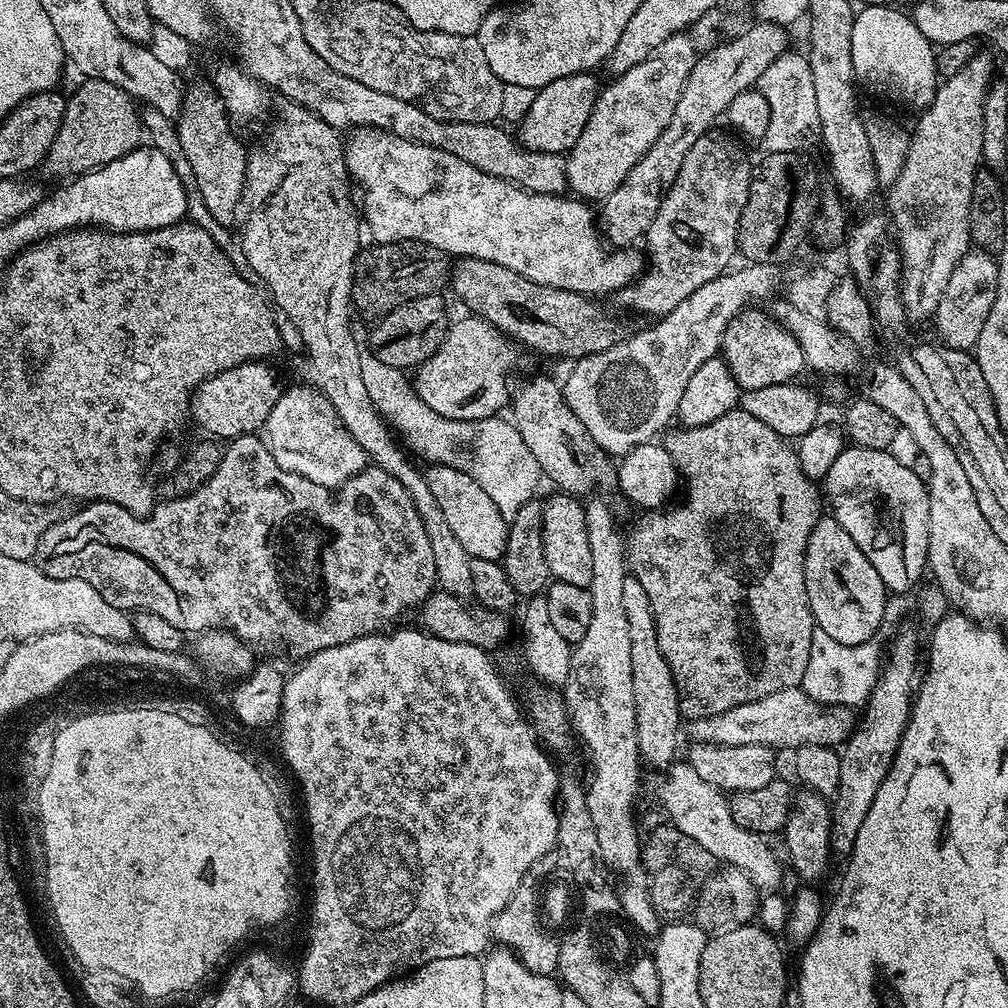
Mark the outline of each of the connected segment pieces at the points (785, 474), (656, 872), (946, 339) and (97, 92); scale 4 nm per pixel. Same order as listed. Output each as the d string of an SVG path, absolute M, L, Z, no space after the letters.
M739 406L722 414L722 418L714 418L714 422L706 426L697 428L680 426L677 429L677 432L669 431L663 437L662 443L670 454L677 473L682 477L683 487L684 484L688 487L688 493L684 496L684 504L678 505L673 512L645 511L641 515L644 517L633 526L632 533L630 531L627 533L626 555L629 573L635 580L642 582L642 588L646 590L646 598L650 598L658 634L658 646L670 666L678 690L680 715L693 721L703 716L722 714L734 706L754 702L758 698L766 698L766 694L774 694L778 690L803 685L806 662L810 662L810 642L814 639L810 598L806 594L804 559L810 530L820 521L822 515L822 509L820 509L822 492L817 481L811 480L802 470L796 457L795 447L765 422L759 421L753 414L744 412Z
M663 822L652 833L647 833L642 844L644 874L648 877L648 897L657 913L684 912L693 907L700 888L717 871L718 862L710 850L698 846L690 834L682 834L672 823Z
M970 250L959 260L958 266L946 284L942 298L932 317L932 323L940 337L939 341L951 351L966 352L973 349L982 327L986 324L987 315L997 296L998 262L989 252L983 250Z
M85 79L76 88L73 96L66 99L66 110L62 114L62 126L50 142L50 150L42 165L48 176L75 178L93 168L101 168L142 144L142 116L137 101L133 100L110 82Z

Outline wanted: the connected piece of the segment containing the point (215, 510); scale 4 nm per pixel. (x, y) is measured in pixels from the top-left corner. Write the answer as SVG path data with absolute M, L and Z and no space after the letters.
M259 435L235 436L233 440L227 441L218 470L208 482L198 486L198 490L190 494L171 499L161 499L146 516L130 514L130 510L109 500L85 503L77 507L80 509L73 516L68 516L65 520L64 517L57 519L56 523L51 524L46 530L46 534L42 534L34 563L45 574L59 580L90 582L90 586L98 589L102 598L110 602L110 606L118 606L132 614L158 614L158 618L166 618L170 626L174 626L182 633L203 634L209 629L228 629L249 646L255 646L257 649L269 648L272 652L285 652L288 656L300 656L299 658L313 656L320 650L332 646L342 646L354 638L374 636L391 629L395 625L392 623L399 616L404 616L407 612L415 613L437 587L430 538L426 534L426 526L422 524L418 510L412 505L410 494L406 494L406 486L402 486L398 478L386 474L386 470L375 466L358 473L333 490L326 486L318 486L318 482L310 482L310 478L302 478L302 474L282 470L282 466L274 462L274 454Z

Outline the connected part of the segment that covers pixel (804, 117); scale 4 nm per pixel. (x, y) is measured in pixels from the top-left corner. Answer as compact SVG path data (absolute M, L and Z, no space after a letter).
M787 52L780 55L762 74L758 89L767 98L771 110L768 137L762 142L768 152L795 151L798 142L819 129L814 76L803 53Z

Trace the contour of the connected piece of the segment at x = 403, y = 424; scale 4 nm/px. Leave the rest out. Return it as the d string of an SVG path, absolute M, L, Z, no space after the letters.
M367 348L361 349L359 361L362 382L369 391L370 400L382 418L398 434L402 434L413 455L418 454L431 465L452 465L468 472L509 522L522 505L535 499L534 490L542 481L543 472L511 419L497 415L480 421L443 418L418 398L411 379L405 377L403 369L379 361Z

